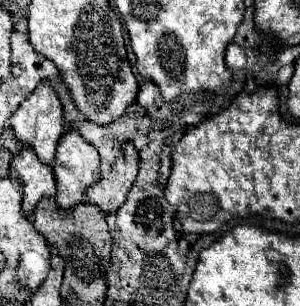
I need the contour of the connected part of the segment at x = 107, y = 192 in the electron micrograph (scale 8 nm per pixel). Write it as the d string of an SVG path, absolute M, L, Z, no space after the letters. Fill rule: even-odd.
M133 141L123 143L121 153L113 163L113 169L109 171L109 175L93 183L93 187L87 189L85 199L101 207L101 211L105 213L115 213L119 205L125 203L127 193L137 177L137 163L139 163L139 153Z

